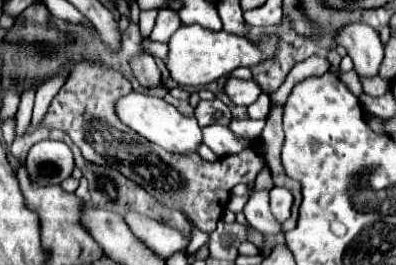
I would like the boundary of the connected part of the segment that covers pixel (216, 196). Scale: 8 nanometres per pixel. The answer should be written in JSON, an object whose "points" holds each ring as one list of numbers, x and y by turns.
{"points":[[79,62,53,98,39,126,67,132,73,144,79,146,85,160,119,170,123,176,131,178,149,194,153,194,161,204,187,212,199,230,211,234,225,212,231,188,241,182,253,182,263,168,263,160,253,150,243,150,237,156,205,162,197,152,191,152,189,156,177,156,175,152,157,148,117,118,113,104,117,96,121,98,129,92,131,82,121,76,121,72,97,66,95,62]]}

